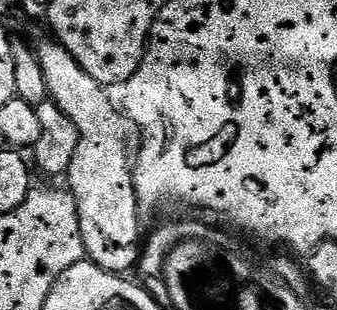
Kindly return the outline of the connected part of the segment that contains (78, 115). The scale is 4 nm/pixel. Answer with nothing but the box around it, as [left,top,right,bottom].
[37,38,141,274]

